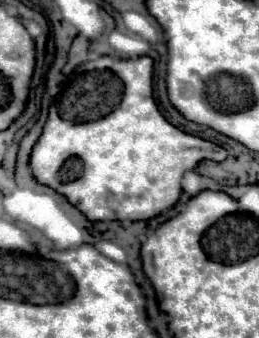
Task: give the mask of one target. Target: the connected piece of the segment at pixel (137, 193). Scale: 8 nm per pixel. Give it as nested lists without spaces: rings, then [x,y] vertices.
[[[101,56],[97,60],[89,60],[89,62],[81,64],[75,70],[75,74],[71,76],[71,80],[69,80],[67,88],[63,90],[61,98],[57,100],[57,104],[51,106],[45,130],[43,130],[41,138],[35,142],[35,148],[31,152],[31,170],[35,172],[35,180],[39,180],[39,184],[47,184],[53,190],[57,190],[59,194],[67,196],[67,200],[73,206],[77,206],[89,220],[151,220],[155,216],[159,216],[161,212],[173,208],[179,202],[181,192],[183,192],[181,180],[183,180],[185,172],[195,170],[203,160],[223,162],[225,158],[227,158],[227,152],[221,146],[217,146],[213,142],[207,142],[203,138],[191,136],[191,134],[175,128],[161,114],[161,110],[157,106],[157,100],[153,96],[153,58],[149,58],[149,56],[135,56],[135,58],[123,60],[123,58],[113,58],[113,56]]]

